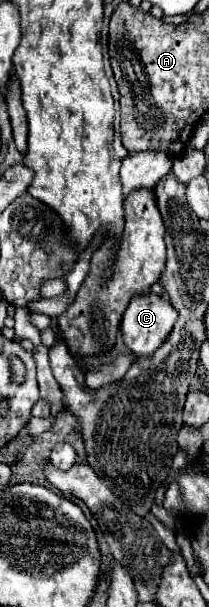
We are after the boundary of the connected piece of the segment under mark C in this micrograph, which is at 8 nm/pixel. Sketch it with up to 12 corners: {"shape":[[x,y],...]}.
{"shape":[[134,295],[122,337],[150,357],[176,323],[158,295]]}

